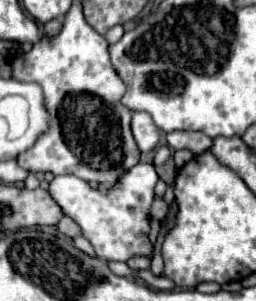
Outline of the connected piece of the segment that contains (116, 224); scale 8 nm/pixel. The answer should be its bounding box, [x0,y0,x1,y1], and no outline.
[49,162,159,262]

